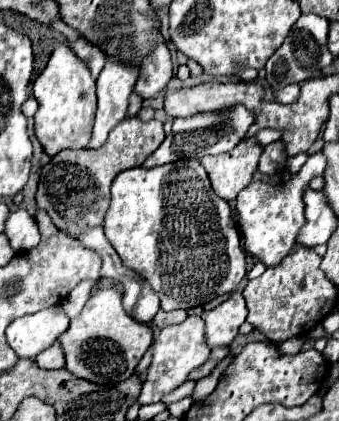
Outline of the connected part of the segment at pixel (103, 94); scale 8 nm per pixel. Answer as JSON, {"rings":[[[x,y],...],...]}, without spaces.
{"rings":[[[108,59],[98,81],[96,81],[96,95],[98,95],[98,111],[94,119],[92,139],[86,149],[98,149],[106,143],[108,133],[126,117],[128,97],[134,89],[134,81],[138,79],[138,71],[132,67],[122,65],[122,61]]]}

